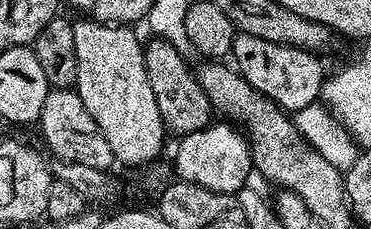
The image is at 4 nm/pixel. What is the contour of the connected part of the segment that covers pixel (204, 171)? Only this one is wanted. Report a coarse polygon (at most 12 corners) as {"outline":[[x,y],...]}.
{"outline":[[219,120],[178,139],[180,179],[238,195],[251,143]]}

